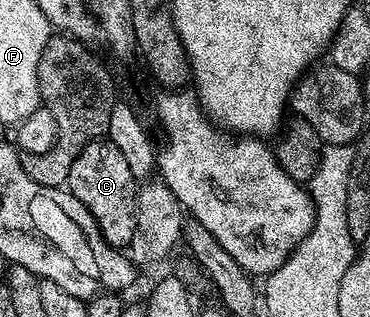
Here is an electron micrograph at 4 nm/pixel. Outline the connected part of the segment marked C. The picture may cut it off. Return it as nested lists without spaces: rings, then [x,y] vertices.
[[[96,140],[84,146],[69,168],[65,186],[73,197],[81,200],[108,244],[116,248],[130,247],[135,227],[137,180],[117,144],[109,140]]]

